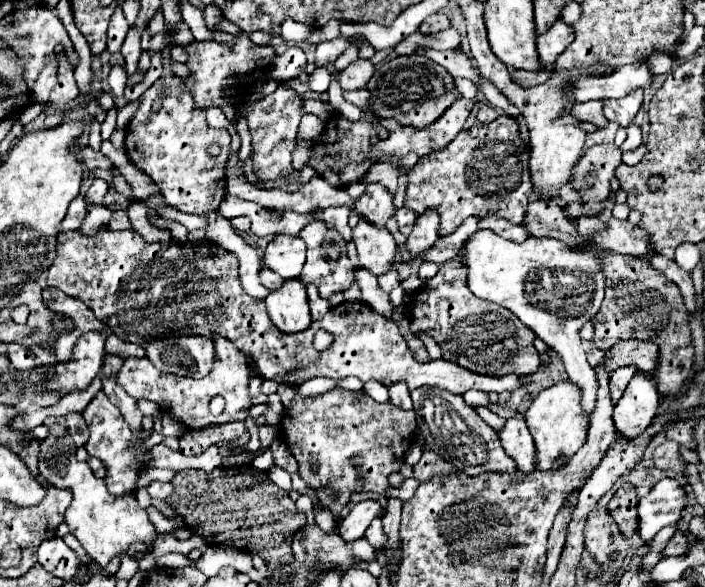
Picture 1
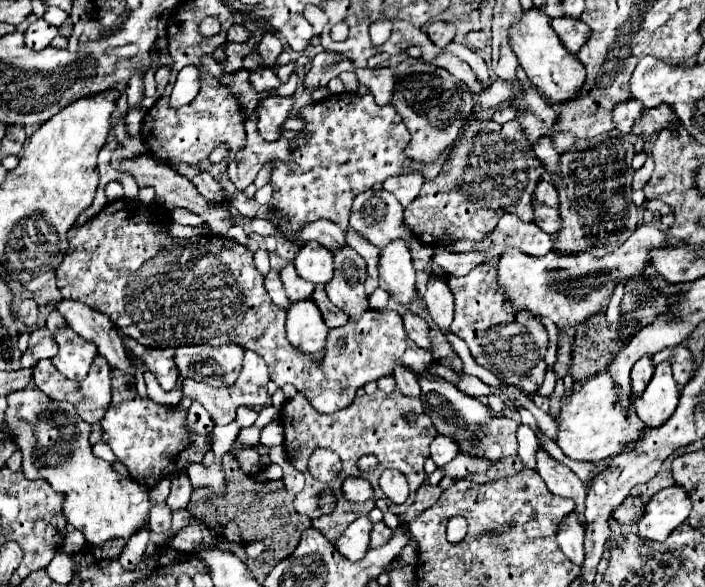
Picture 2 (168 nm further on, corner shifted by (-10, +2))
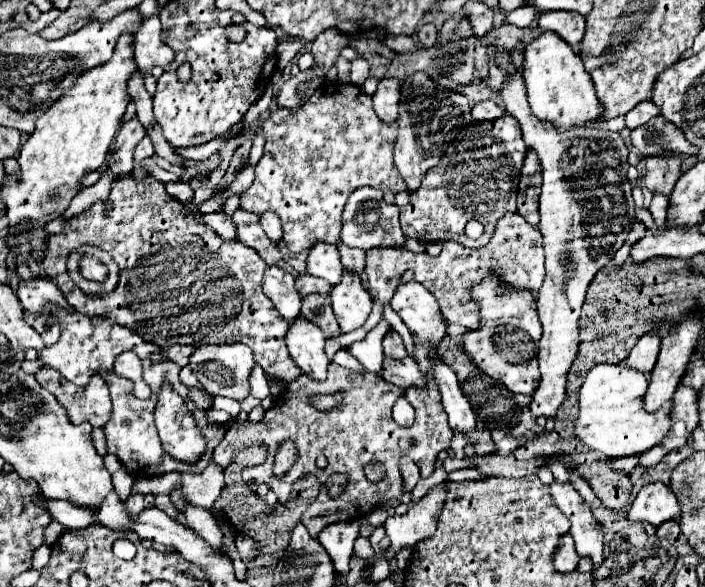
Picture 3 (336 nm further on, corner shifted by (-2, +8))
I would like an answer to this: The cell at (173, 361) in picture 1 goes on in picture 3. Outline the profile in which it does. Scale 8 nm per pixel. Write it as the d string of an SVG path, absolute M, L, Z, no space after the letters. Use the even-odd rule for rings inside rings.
M218 344L218 346L200 346L190 356L190 366L196 378L202 382L204 390L212 396L228 396L234 400L244 400L250 394L250 372L256 366L252 350L244 344Z

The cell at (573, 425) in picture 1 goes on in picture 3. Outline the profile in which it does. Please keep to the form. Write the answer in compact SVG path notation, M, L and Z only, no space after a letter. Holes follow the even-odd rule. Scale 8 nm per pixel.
M598 364L594 366L580 388L580 416L576 420L576 436L592 450L606 456L638 456L652 446L660 444L668 434L670 406L648 412L642 406L644 394L650 384L650 374L628 368L624 364Z

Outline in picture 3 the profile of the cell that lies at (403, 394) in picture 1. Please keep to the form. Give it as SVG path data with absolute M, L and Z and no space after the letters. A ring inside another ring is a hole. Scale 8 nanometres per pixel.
M390 330L384 338L384 356L388 358L404 358L408 352L404 348L404 340L396 330Z

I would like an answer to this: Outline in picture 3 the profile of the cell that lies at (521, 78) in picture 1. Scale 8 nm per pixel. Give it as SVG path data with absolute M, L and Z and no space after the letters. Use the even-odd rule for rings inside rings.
M324 84L314 92L312 100L308 100L308 104L304 104L300 110L296 112L284 112L284 108L274 110L260 124L258 132L266 140L266 152L278 154L280 150L280 158L268 158L268 156L260 158L256 166L254 184L244 194L240 194L240 208L254 214L264 214L268 210L276 212L284 228L282 240L286 242L288 250L294 254L310 250L318 242L326 242L326 244L340 242L340 216L348 196L354 190L362 186L380 188L382 192L406 190L392 162L398 126L392 124L392 128L388 128L388 124L380 124L372 108L372 98L364 92L360 92L354 100L350 100L350 94L348 96L344 96L342 92L338 94L336 84Z

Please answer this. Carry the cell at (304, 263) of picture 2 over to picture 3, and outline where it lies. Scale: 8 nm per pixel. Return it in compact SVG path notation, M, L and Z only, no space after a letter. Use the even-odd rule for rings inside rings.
M316 244L316 248L310 250L306 264L308 264L308 274L320 276L334 286L342 280L344 266L340 262L338 248L332 244Z

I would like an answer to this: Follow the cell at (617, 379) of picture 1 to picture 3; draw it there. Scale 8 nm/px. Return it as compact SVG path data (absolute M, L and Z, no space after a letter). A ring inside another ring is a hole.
M644 334L632 348L626 364L630 368L640 368L642 372L652 372L660 352L660 334Z

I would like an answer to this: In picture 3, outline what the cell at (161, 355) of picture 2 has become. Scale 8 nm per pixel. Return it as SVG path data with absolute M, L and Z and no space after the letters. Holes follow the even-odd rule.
M168 346L168 348L162 350L162 352L164 352L170 360L178 362L180 366L186 366L190 354L194 352L194 348L192 348L192 346Z

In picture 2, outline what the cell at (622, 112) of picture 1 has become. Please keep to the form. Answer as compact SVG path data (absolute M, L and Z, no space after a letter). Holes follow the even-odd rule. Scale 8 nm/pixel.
M668 104L656 106L656 108L646 108L646 110L642 112L642 116L634 122L632 132L634 132L636 136L642 136L644 140L648 140L652 134L656 134L658 130L666 128L674 118L676 118L676 116L672 116Z

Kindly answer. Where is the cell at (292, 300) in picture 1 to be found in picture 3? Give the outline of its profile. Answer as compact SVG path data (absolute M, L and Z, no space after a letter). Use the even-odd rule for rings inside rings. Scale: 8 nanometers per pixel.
M296 320L290 324L286 344L290 350L290 356L300 366L302 374L314 378L314 380L326 380L326 368L330 360L324 354L324 332L308 320Z

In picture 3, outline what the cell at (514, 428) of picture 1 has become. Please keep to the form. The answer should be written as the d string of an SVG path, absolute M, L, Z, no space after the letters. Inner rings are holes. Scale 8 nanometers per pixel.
M554 482L550 484L550 492L556 500L556 506L570 518L572 528L570 534L576 540L576 552L580 558L592 560L592 570L596 570L604 562L602 552L602 528L592 516L590 506L582 500L582 496L570 484Z

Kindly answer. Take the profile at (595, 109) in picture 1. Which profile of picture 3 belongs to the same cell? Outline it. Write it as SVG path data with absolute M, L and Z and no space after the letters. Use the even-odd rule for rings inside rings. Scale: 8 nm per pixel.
M644 102L644 104L638 104L636 108L632 108L632 112L626 114L626 124L628 124L630 130L634 130L634 128L646 124L648 120L652 120L652 118L656 118L660 114L662 112L654 102Z

